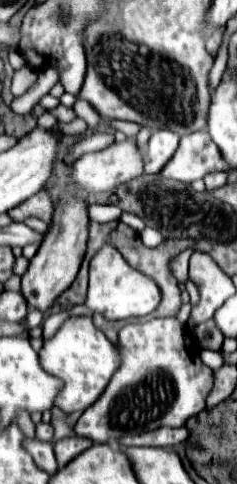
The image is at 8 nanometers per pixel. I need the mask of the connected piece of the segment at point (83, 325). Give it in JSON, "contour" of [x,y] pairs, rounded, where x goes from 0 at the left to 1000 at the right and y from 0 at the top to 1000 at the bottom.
{"contour":[[[384,655],[283,659],[257,680],[207,705],[181,709],[181,721],[165,725],[165,746],[198,771],[274,787],[274,800],[232,824],[232,837],[274,853],[350,853],[376,837],[392,837],[451,804],[477,771],[511,754],[502,721],[435,692],[435,684],[392,676]]]}

